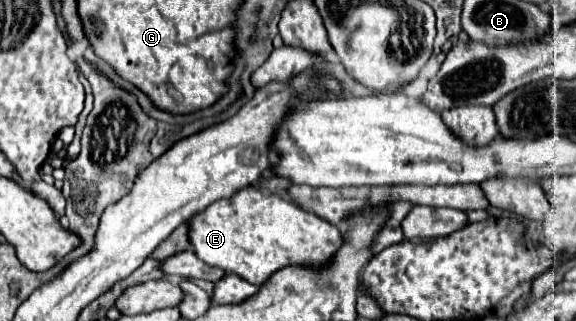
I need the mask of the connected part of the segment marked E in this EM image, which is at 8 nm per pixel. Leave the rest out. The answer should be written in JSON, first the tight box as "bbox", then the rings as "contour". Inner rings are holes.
{"bbox":[189,185,341,285],"contour":[[[253,185],[197,213],[189,221],[189,241],[201,261],[221,267],[225,273],[235,273],[253,285],[263,285],[277,269],[287,265],[325,265],[341,247],[335,225],[279,195],[263,195]]]}

